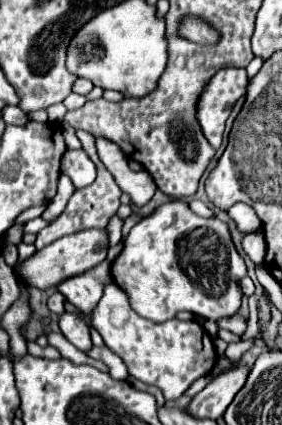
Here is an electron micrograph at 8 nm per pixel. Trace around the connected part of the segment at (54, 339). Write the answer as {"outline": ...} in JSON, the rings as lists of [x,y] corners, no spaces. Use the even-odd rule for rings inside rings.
{"outline":[[[50,332],[47,334],[48,344],[55,347],[62,357],[73,361],[75,364],[88,364],[100,371],[108,372],[108,367],[101,361],[95,360],[79,351],[62,333]]]}

